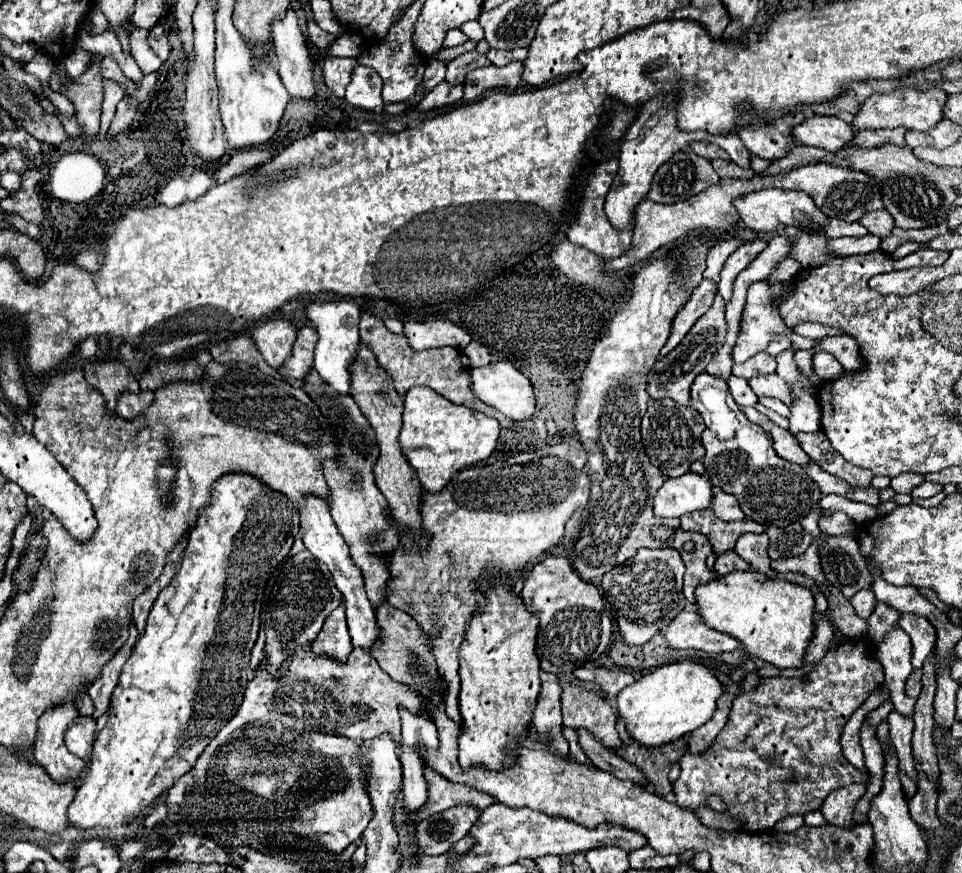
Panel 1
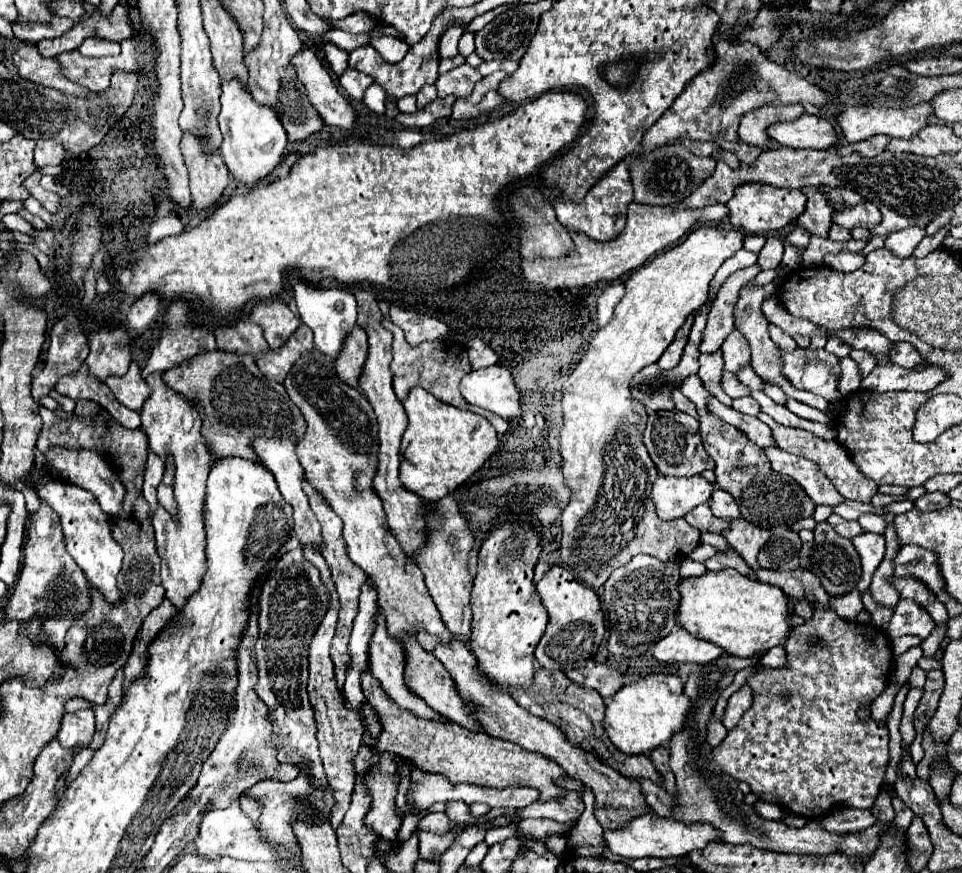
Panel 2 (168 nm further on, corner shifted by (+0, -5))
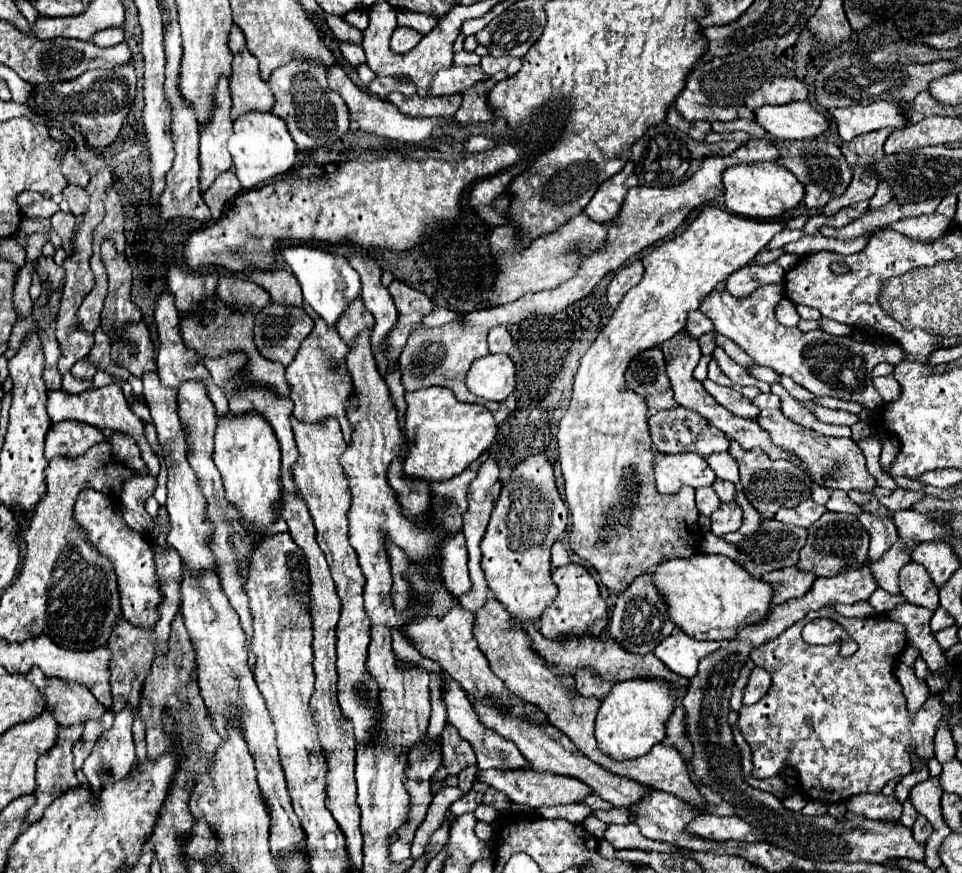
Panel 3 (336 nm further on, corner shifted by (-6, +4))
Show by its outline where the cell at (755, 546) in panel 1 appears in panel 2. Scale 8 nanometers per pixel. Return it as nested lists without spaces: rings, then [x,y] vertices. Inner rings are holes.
[[[733,519],[731,521],[731,529],[723,533],[723,537],[727,539],[727,543],[745,559],[745,563],[757,571],[759,563],[757,563],[757,553],[761,551],[761,547],[765,545],[765,541],[769,539],[769,531],[751,525],[745,519]]]

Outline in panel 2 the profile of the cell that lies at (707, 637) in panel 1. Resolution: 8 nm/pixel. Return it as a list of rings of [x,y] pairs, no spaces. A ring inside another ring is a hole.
[[[683,627],[673,629],[665,639],[653,647],[653,657],[663,663],[709,663],[723,655],[715,643],[691,637]]]

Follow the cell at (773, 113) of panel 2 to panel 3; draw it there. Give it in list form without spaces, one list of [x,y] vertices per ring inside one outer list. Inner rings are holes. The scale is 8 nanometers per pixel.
[[[779,76],[763,82],[759,90],[747,96],[745,106],[753,112],[765,104],[789,104],[795,100],[807,100],[807,92],[807,86],[799,78]]]

